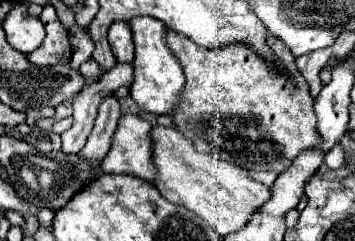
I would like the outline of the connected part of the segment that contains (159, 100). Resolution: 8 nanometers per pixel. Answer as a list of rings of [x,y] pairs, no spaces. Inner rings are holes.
[[[132,17],[128,21],[134,37],[134,81],[130,85],[130,97],[136,101],[136,105],[148,113],[164,115],[170,113],[180,99],[180,91],[184,85],[182,67],[178,65],[176,57],[166,47],[166,25],[154,17]]]

